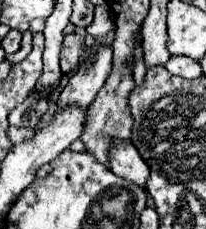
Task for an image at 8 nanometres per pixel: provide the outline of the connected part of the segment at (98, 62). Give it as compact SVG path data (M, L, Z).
M99 47L95 55L89 55L87 61L81 63L79 71L69 79L59 95L59 109L73 103L79 107L89 107L103 87L107 75L111 73L111 47Z

